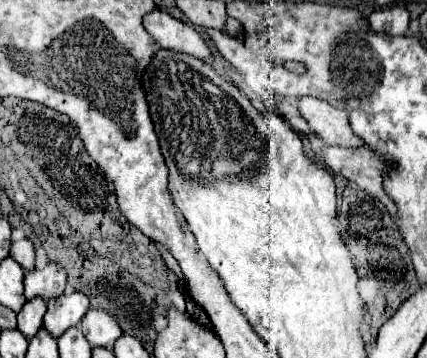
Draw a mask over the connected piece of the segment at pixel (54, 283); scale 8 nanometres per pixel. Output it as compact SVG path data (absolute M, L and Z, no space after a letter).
M48 263L44 269L34 269L24 277L26 299L42 297L44 301L60 297L66 289L66 271L58 263Z

